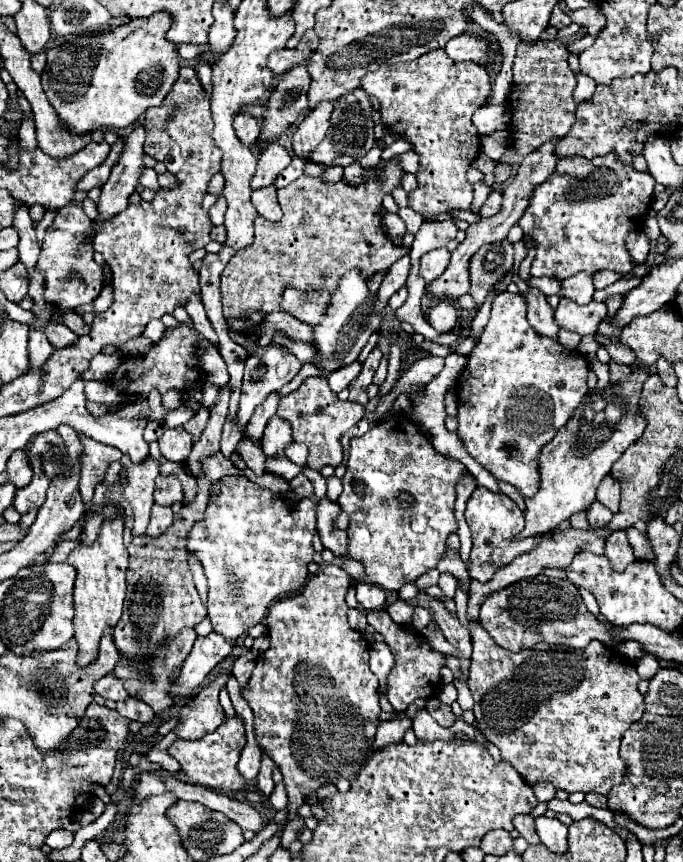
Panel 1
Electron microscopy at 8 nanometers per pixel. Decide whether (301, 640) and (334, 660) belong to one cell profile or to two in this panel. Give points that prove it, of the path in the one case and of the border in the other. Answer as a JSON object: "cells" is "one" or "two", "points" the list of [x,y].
{"cells":"one","points":[[316,649]]}

